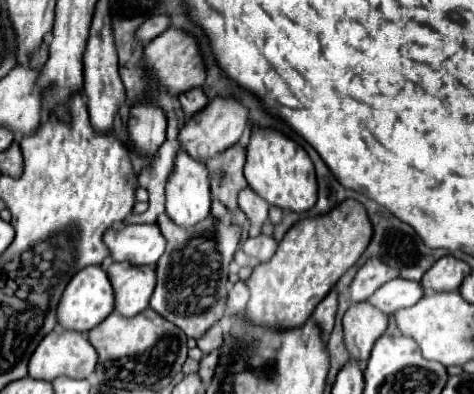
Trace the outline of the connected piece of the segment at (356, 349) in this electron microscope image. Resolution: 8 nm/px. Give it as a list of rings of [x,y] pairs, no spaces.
[[[351,304],[343,316],[343,340],[349,358],[367,364],[373,344],[385,334],[387,316],[371,304]]]

